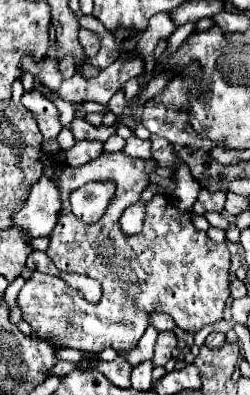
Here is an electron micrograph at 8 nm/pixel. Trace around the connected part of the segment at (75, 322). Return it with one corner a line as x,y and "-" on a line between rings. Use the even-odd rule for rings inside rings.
102,153
84,167
56,165
44,159
44,173
56,177
62,193
62,211
50,235
48,257
56,269
72,271
100,281
102,299
98,305
86,303
74,289
62,283
60,277
32,273
20,289
16,301
22,319
30,323
32,337
46,341
54,349
80,349
100,353
106,347
118,353
136,347
148,327
150,311
168,313
182,331
198,333
204,325
222,319
224,303
230,297
230,251
224,243
214,243
204,231
196,231
192,215
180,215
176,205
164,197
154,195
146,203
144,229
138,235
124,235
118,219
122,211
134,205
148,185
148,173
156,169
156,161
132,159
124,153
-
88,181
114,181
116,197
106,215
92,225
86,225
72,213
68,197

